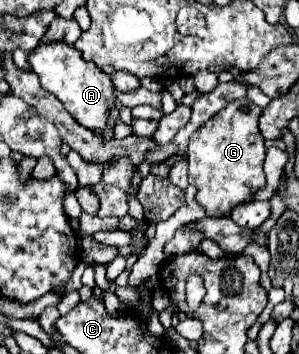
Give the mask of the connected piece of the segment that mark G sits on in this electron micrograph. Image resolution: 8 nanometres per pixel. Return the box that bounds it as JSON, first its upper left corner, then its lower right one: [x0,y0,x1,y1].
[187,98,265,218]

